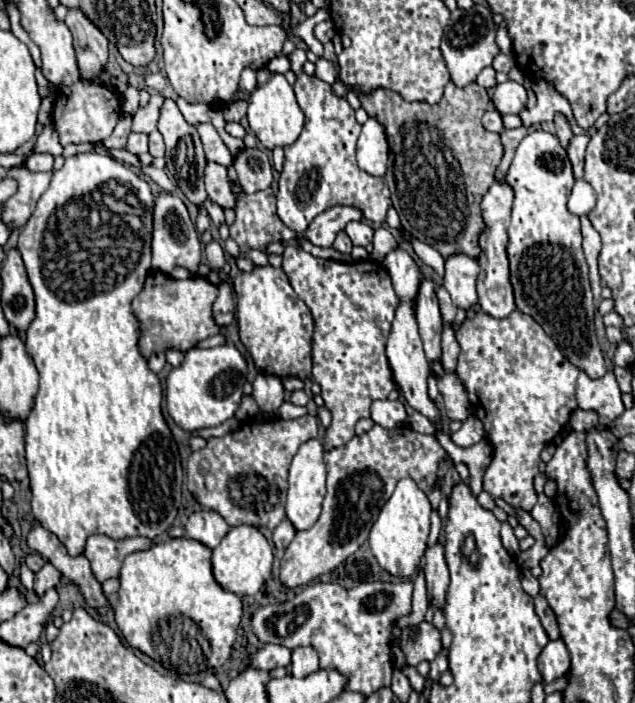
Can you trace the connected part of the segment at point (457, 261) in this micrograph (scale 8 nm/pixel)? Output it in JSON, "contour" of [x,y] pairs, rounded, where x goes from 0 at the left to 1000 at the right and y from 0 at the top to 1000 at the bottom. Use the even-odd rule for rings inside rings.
{"contour":[[[718,358],[702,367],[699,381],[702,384],[696,407],[709,415],[715,432],[731,441],[746,435],[753,430],[750,424],[750,393],[756,387],[753,373],[728,358]]]}

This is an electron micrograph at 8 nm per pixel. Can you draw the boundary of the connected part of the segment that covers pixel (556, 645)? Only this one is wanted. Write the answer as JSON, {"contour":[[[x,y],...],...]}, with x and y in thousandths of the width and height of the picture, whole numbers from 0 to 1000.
{"contour":[[[885,910],[863,913],[860,922],[847,933],[847,953],[854,959],[854,970],[866,973],[876,964],[885,964],[898,950],[898,930]]]}

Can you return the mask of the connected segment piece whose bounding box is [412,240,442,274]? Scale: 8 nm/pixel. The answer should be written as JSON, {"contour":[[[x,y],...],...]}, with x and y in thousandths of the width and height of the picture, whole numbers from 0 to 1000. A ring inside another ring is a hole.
{"contour":[[[649,341],[649,353],[652,358],[661,364],[661,370],[674,378],[680,378],[690,390],[696,390],[696,364],[690,356],[683,356],[680,350],[668,347],[668,344],[658,344],[658,341]]]}

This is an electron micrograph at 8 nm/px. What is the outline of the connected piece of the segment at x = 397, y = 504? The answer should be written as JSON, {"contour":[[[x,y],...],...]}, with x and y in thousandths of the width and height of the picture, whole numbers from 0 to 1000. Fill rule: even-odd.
{"contour":[[[646,680],[630,683],[620,703],[598,725],[598,734],[589,743],[583,754],[583,765],[580,765],[583,780],[605,811],[611,811],[620,819],[636,819],[636,822],[646,822],[655,814],[671,785],[671,768],[677,757],[677,728],[680,728],[677,714],[671,703],[652,688],[652,683]]]}

